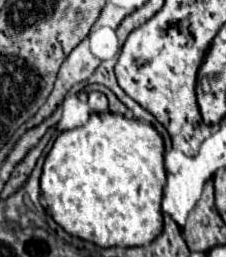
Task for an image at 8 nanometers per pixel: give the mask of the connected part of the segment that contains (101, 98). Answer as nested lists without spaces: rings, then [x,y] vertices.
[[[90,92],[90,94],[88,94],[88,106],[90,106],[94,112],[104,112],[104,110],[108,110],[108,98],[106,98],[106,94],[102,94],[102,92]]]

